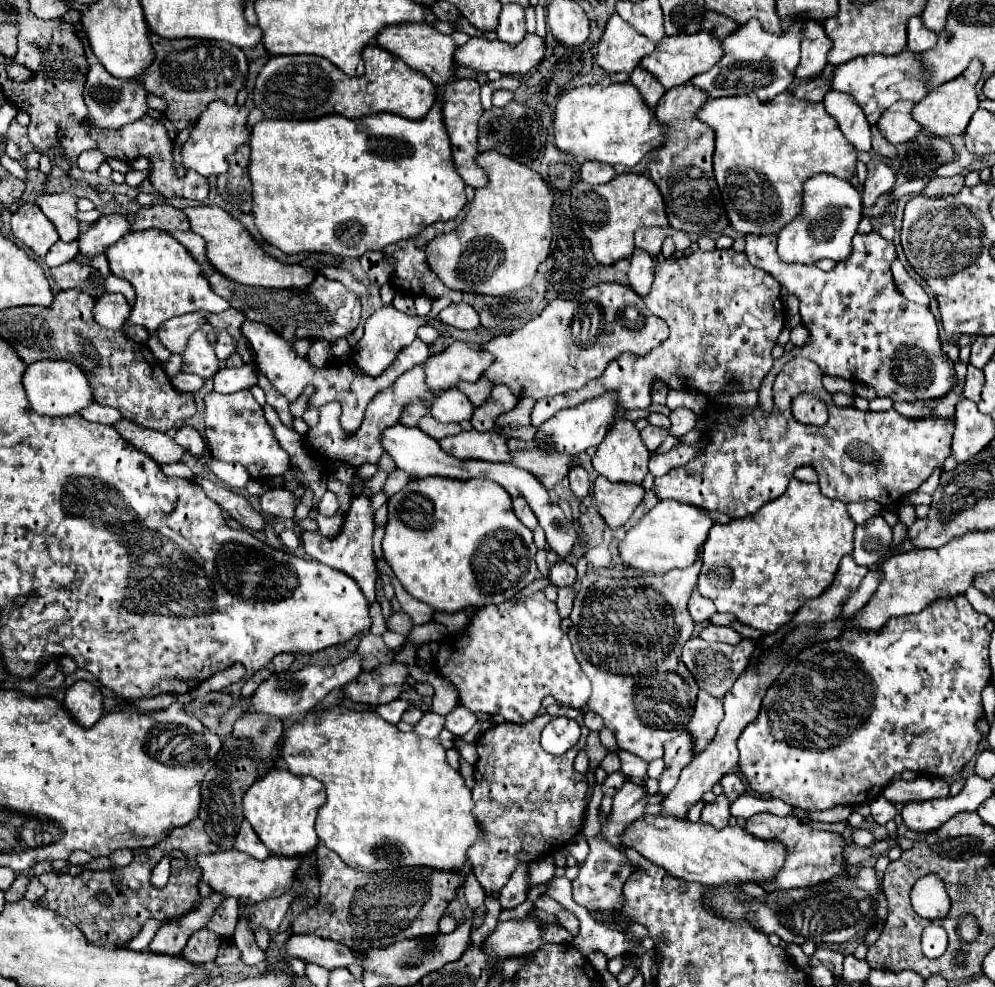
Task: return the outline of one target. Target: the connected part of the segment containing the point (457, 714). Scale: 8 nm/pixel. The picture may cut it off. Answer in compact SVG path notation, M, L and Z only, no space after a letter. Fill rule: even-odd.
M456 706L450 714L446 714L446 728L452 734L466 734L476 724L476 716L464 706Z

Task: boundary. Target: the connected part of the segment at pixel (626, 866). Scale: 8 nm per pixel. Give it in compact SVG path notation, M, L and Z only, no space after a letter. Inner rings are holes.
M598 808L598 822L600 822L600 832L588 840L590 844L590 854L586 858L586 862L580 864L580 874L578 878L572 882L574 888L574 902L588 908L590 912L618 912L624 906L624 898L622 898L622 886L626 882L626 878L630 878L630 874L634 874L634 866L632 862L626 858L626 852L622 848L614 848L614 846L606 846L606 842L602 842L602 826L606 826L610 814L604 814Z

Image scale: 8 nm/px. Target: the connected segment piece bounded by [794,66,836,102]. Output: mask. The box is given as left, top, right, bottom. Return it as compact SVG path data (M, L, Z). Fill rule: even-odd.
M826 66L822 76L816 76L812 80L808 80L806 84L798 84L794 88L794 96L806 98L812 102L822 102L824 94L830 90L830 78L834 76L834 70L836 70L836 66Z

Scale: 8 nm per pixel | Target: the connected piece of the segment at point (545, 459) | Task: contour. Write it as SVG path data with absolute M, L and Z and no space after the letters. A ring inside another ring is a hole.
M542 448L512 452L510 464L532 472L546 488L554 488L564 476L568 476L570 468L574 466L570 454L558 454L554 450Z

